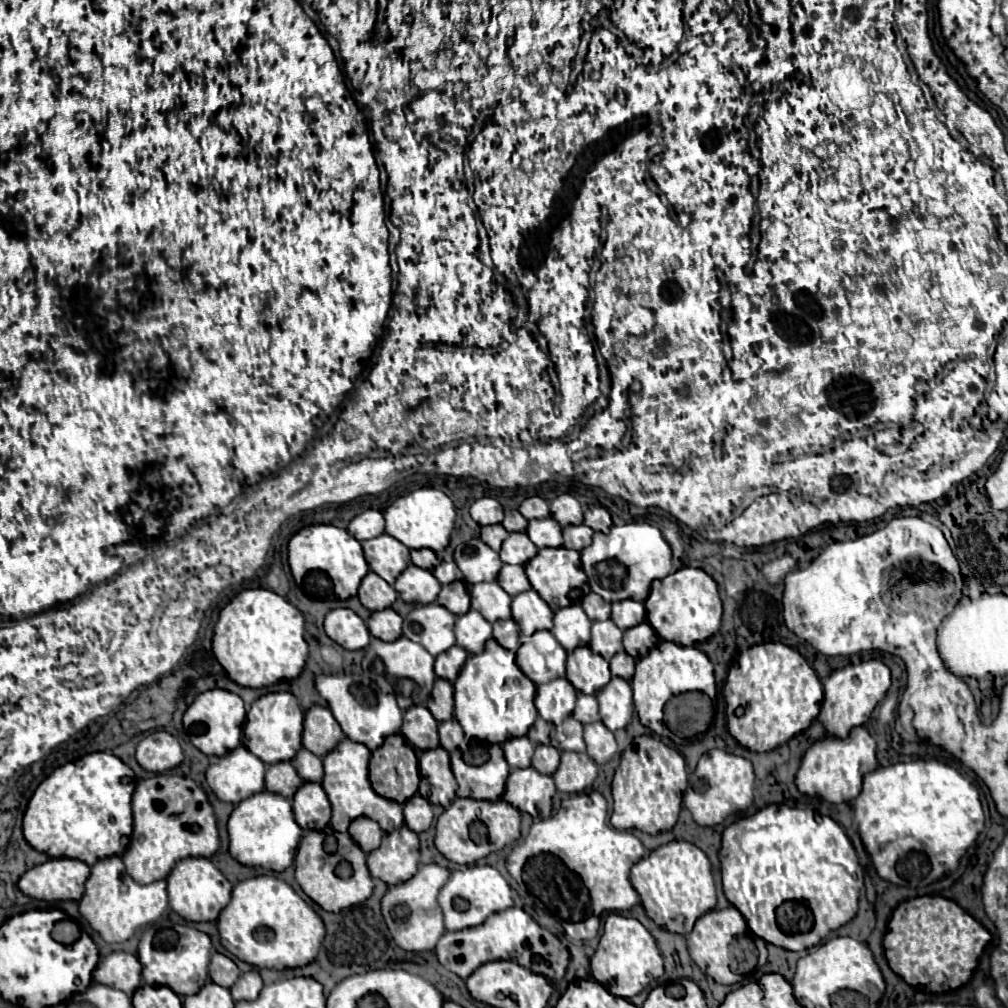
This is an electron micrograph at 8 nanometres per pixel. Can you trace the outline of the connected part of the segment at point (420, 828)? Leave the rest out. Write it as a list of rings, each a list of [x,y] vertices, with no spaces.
[[[419,794],[411,796],[405,802],[405,812],[403,814],[405,814],[405,824],[417,834],[425,832],[433,822],[433,810],[431,810],[429,802]]]

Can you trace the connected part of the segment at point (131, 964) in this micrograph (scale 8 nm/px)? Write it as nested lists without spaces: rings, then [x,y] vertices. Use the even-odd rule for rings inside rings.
[[[113,952],[99,962],[93,976],[97,982],[123,990],[131,996],[141,986],[141,962],[135,954]]]

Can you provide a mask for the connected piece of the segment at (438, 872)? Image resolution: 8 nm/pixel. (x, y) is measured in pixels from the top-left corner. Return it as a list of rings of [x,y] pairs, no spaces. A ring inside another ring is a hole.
[[[425,864],[425,866],[419,868],[419,872],[411,880],[407,880],[405,884],[391,886],[387,890],[387,894],[383,896],[381,906],[383,906],[385,924],[387,924],[389,932],[393,934],[393,940],[403,950],[413,950],[413,952],[435,950],[437,940],[445,932],[443,914],[441,914],[441,908],[437,904],[437,894],[445,886],[449,876],[451,876],[451,872],[447,868],[443,868],[443,866]]]

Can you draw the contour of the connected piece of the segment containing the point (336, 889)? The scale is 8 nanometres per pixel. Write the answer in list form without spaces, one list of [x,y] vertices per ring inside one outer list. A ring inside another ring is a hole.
[[[305,832],[299,848],[297,848],[297,856],[295,856],[295,878],[299,882],[299,886],[303,888],[303,892],[317,902],[323,910],[329,912],[339,912],[345,910],[349,906],[361,904],[365,902],[371,892],[373,892],[373,878],[367,870],[365,864],[365,854],[357,848],[357,858],[353,864],[353,872],[347,878],[339,878],[335,874],[335,866],[339,864],[339,856],[337,854],[327,854],[323,848],[325,842],[325,834],[323,832]]]

